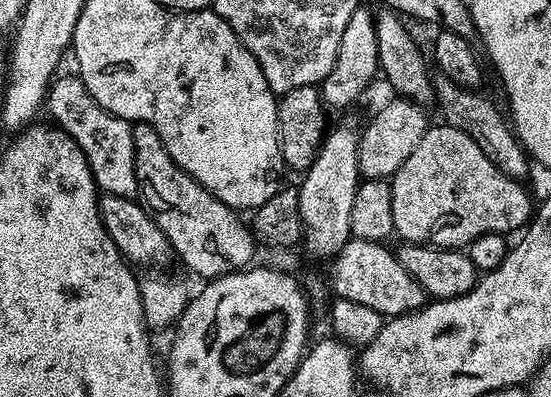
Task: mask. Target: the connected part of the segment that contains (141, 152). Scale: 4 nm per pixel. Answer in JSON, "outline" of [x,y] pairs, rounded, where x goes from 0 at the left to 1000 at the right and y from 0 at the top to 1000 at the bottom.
{"outline":[[[245,312],[240,325],[240,365],[245,373],[245,441],[250,496],[272,534],[272,547],[298,582],[314,645],[323,647],[367,703],[403,698],[408,688],[430,688],[452,670],[461,647],[459,594],[439,569],[430,534],[383,491],[370,469],[356,461],[305,390],[298,350],[283,340],[283,320]]]}

